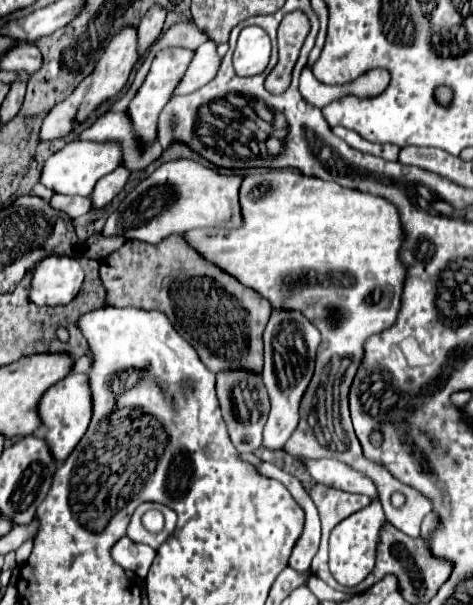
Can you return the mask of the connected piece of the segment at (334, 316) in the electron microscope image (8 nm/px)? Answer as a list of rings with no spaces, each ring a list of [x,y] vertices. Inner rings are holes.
[[[265,170],[265,172],[259,172],[259,174],[249,174],[243,178],[241,182],[241,190],[239,190],[239,202],[241,202],[241,214],[243,214],[243,226],[239,228],[229,228],[229,230],[221,230],[221,228],[199,228],[199,230],[189,230],[183,234],[185,242],[189,242],[189,246],[193,250],[199,250],[199,254],[203,254],[203,258],[207,258],[207,262],[211,262],[213,266],[219,266],[219,270],[231,274],[235,280],[239,280],[243,286],[259,292],[263,298],[269,300],[271,304],[271,310],[297,310],[301,312],[305,318],[309,318],[309,322],[313,326],[317,326],[317,330],[321,332],[321,344],[319,344],[319,352],[317,352],[317,362],[315,362],[315,374],[305,390],[305,396],[301,400],[301,412],[299,412],[299,424],[297,424],[297,430],[293,432],[291,440],[287,442],[285,446],[285,452],[291,454],[295,458],[295,450],[299,450],[299,456],[307,456],[307,458],[335,458],[335,460],[341,460],[349,466],[353,466],[355,470],[361,470],[365,472],[369,478],[373,478],[373,482],[377,484],[377,490],[379,490],[379,498],[383,502],[383,510],[385,510],[385,516],[387,520],[401,532],[409,534],[411,538],[417,538],[419,536],[419,530],[421,530],[421,522],[423,518],[431,512],[431,502],[419,494],[417,490],[413,490],[411,486],[405,486],[401,484],[387,468],[383,468],[381,464],[365,458],[363,454],[363,448],[353,432],[353,426],[351,426],[351,418],[349,418],[349,412],[343,410],[343,402],[347,402],[347,394],[349,394],[349,386],[351,386],[351,380],[355,378],[355,370],[359,368],[361,364],[361,358],[363,358],[363,342],[371,336],[371,334],[377,334],[379,330],[385,330],[389,328],[395,318],[397,318],[397,312],[401,308],[401,290],[403,290],[403,280],[405,280],[405,266],[399,262],[399,248],[401,248],[401,234],[403,234],[403,228],[401,228],[401,222],[399,222],[399,212],[397,208],[387,202],[385,198],[381,196],[371,196],[371,194],[365,194],[365,192],[359,192],[359,190],[351,190],[351,188],[343,188],[339,184],[333,184],[333,182],[325,182],[325,180],[319,180],[319,178],[311,178],[311,176],[303,176],[301,172],[295,172],[295,170]],[[335,380],[339,380],[339,398],[337,398],[337,422],[333,420],[333,414],[331,414],[331,406],[327,408],[327,392],[331,392],[329,386],[335,386]],[[395,492],[401,492],[405,496],[405,504],[395,508],[391,504],[391,496]]]

